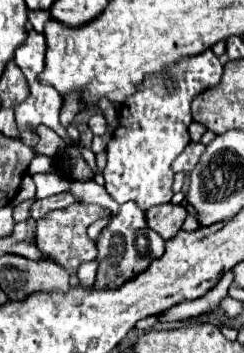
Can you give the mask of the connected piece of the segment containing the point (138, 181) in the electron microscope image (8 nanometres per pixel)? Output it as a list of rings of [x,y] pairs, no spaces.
[[[208,49],[198,57],[178,61],[174,67],[148,77],[142,87],[120,107],[120,125],[108,143],[108,165],[104,169],[106,191],[118,203],[138,201],[142,209],[168,203],[174,195],[172,161],[190,143],[188,125],[192,123],[190,103],[202,85],[216,85],[222,77],[222,65]]]

